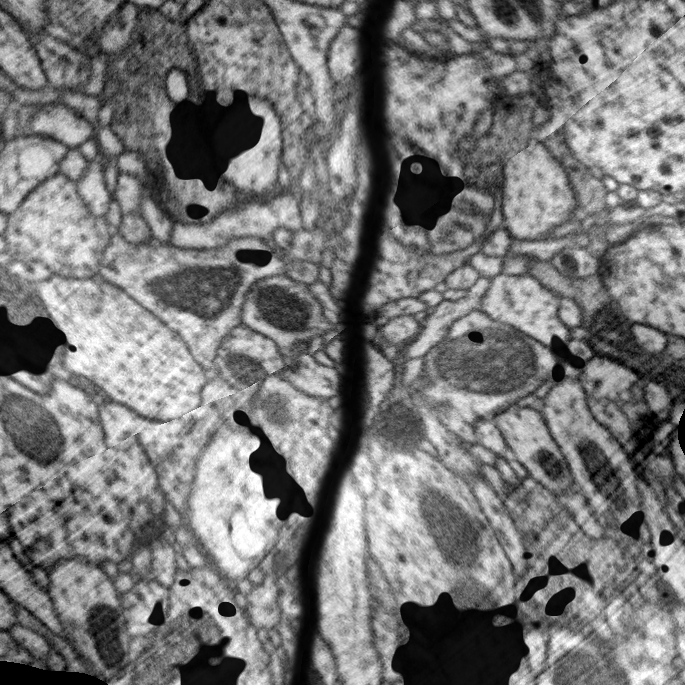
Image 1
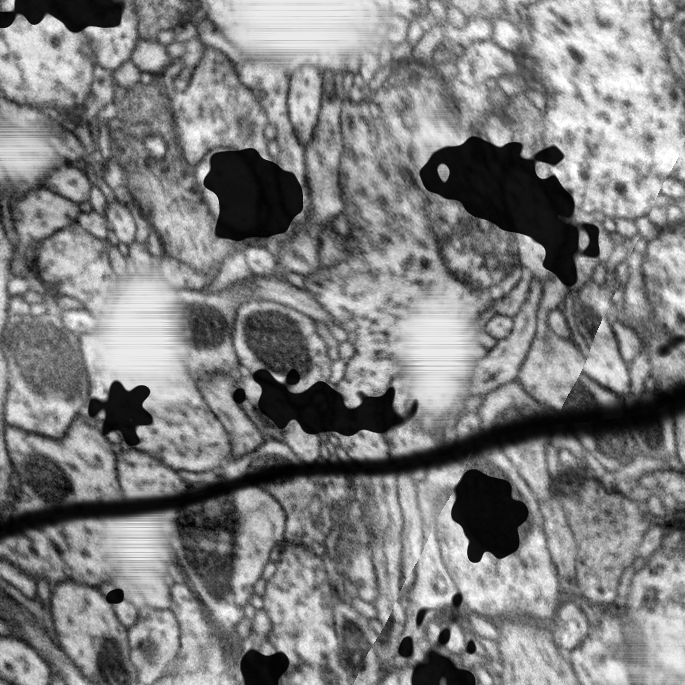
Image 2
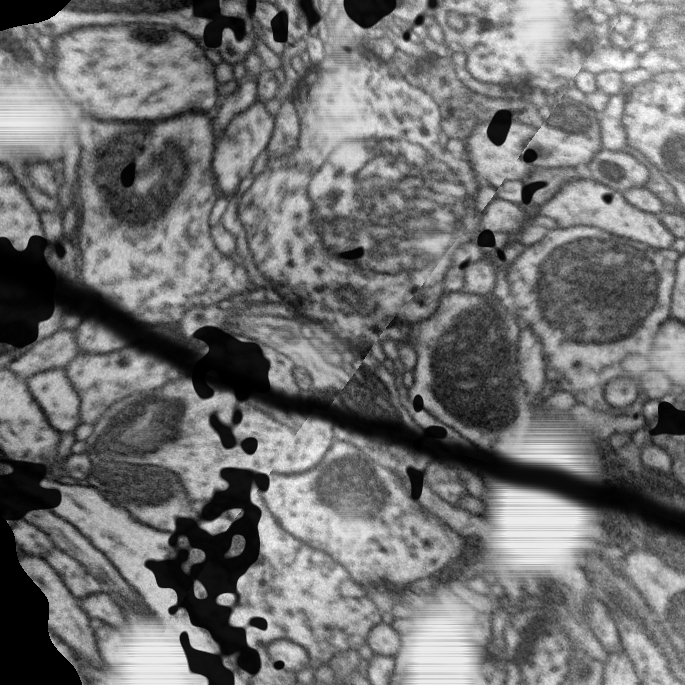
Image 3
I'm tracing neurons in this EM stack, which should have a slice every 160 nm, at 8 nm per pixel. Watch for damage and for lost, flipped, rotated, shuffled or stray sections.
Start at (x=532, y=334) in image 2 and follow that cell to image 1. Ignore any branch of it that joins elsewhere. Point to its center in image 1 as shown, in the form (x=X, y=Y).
(x=448, y=312)

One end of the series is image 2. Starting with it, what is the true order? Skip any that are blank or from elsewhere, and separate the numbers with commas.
2, 1, 3

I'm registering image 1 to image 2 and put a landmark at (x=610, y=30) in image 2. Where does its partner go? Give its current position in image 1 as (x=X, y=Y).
(x=626, y=37)

